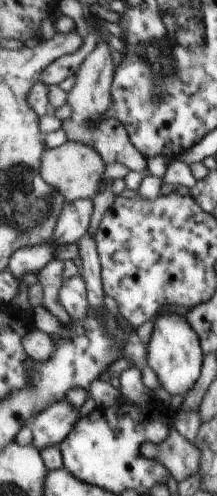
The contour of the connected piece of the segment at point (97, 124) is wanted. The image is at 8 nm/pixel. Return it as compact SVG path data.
M97 25L94 26L93 32L96 33L99 40L95 43L95 48L83 59L75 74L76 80L73 87L66 92L66 104L72 108L72 113L67 120L61 121L61 129L64 130L67 141L77 141L92 146L104 162L120 162L128 170L135 170L142 174L147 168L147 159L131 144L124 125L117 119L105 115L111 102L109 87L114 67L111 63L110 46L106 41L109 33Z

